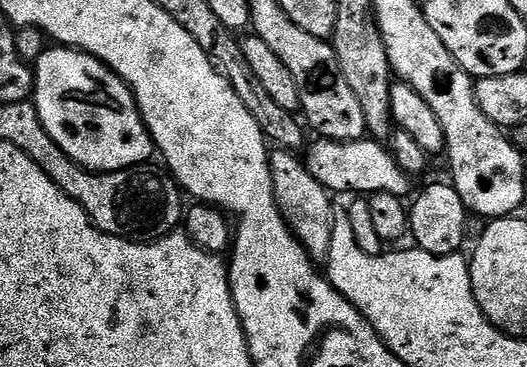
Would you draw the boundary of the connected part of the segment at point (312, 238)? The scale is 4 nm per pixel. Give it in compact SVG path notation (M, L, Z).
M275 147L270 152L270 173L272 174L272 190L276 198L276 206L282 211L284 222L289 226L290 233L301 242L306 249L307 256L315 262L325 261L332 246L332 226L334 225L334 213L336 205L333 204L332 194L308 170L305 159L297 152L291 152L285 148Z

